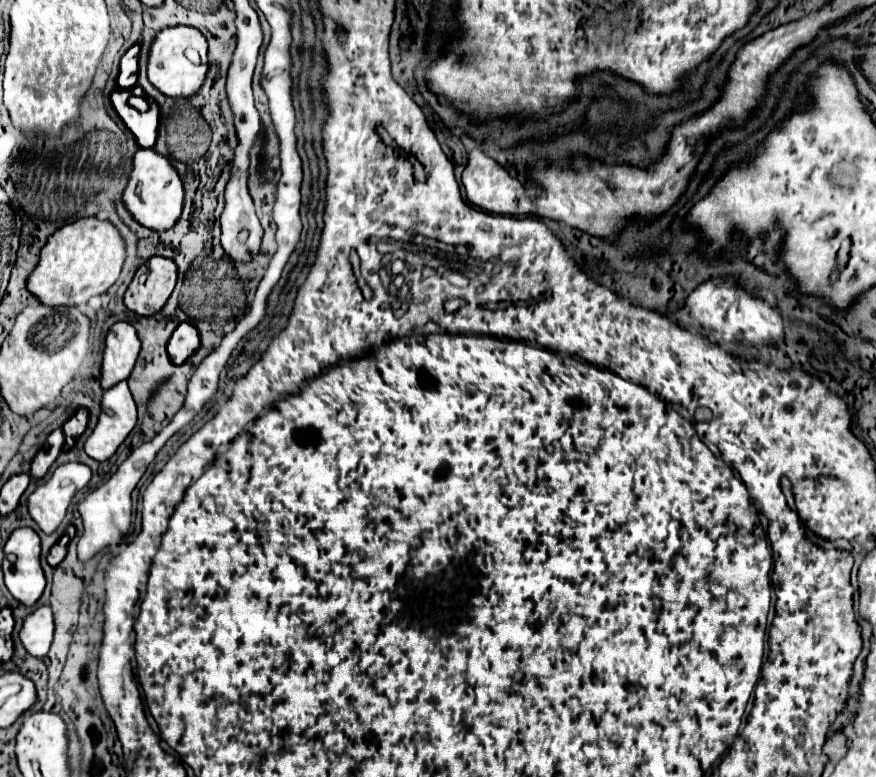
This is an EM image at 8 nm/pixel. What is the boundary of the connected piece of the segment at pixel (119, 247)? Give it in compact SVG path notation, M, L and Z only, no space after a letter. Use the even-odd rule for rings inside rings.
M96 217L78 219L54 231L42 247L40 261L28 277L28 291L48 307L78 307L94 295L106 293L118 279L124 263L124 241L118 229Z

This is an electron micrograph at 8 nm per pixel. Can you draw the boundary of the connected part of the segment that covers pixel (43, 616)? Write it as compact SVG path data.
M48 605L34 609L20 629L20 641L32 657L46 657L54 637L54 619Z

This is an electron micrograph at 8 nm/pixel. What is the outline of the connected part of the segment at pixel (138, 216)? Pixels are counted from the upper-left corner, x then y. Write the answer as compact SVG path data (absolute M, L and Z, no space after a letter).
M136 149L132 157L132 173L128 179L128 185L122 193L122 201L130 215L144 227L152 231L166 231L174 227L176 219L182 213L184 205L184 187L176 173L176 169L170 165L166 157L156 153L154 149Z

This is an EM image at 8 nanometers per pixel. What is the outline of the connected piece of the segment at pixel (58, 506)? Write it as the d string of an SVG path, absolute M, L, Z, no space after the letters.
M64 463L46 483L36 487L36 491L28 497L28 513L44 533L56 531L72 497L88 485L90 477L90 467L82 463Z

